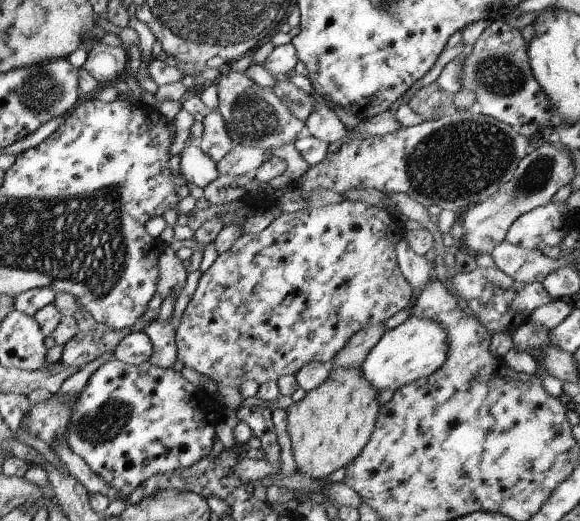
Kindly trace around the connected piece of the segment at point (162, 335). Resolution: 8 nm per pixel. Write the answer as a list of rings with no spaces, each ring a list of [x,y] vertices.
[[[172,316],[166,322],[153,319],[148,325],[152,346],[149,362],[159,368],[171,368],[177,358],[176,329],[171,325],[171,319]]]

